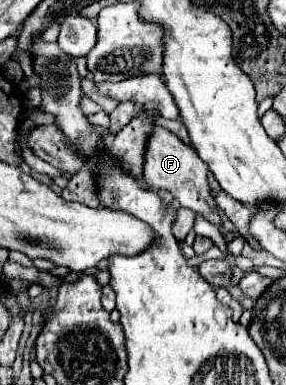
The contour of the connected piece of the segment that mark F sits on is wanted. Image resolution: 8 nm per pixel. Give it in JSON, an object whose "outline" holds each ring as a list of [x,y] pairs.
{"outline":[[[158,127],[152,133],[152,139],[148,139],[148,155],[144,163],[144,181],[150,189],[164,189],[172,193],[180,201],[182,207],[192,209],[196,213],[202,213],[212,225],[222,227],[222,219],[216,209],[214,195],[208,185],[208,167],[206,163],[196,155],[196,149],[190,145],[184,145],[174,133],[166,131],[164,127]]]}

